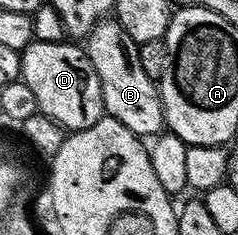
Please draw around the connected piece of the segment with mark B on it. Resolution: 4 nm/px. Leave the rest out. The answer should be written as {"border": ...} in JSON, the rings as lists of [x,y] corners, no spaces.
{"border":[[[114,18],[99,20],[97,26],[85,38],[85,51],[93,70],[97,70],[97,82],[101,82],[103,111],[121,126],[140,138],[154,138],[164,131],[163,103],[159,97],[159,85],[141,67],[141,54],[137,42],[129,38]]]}

